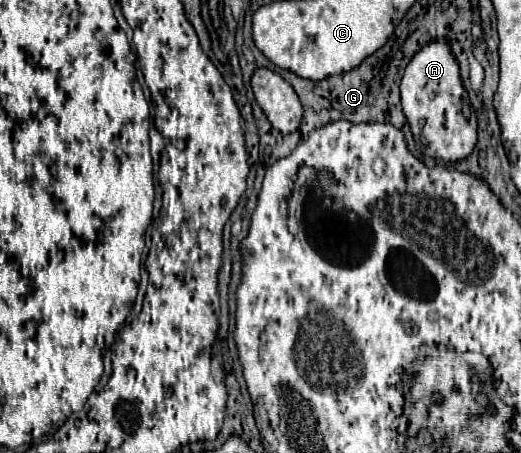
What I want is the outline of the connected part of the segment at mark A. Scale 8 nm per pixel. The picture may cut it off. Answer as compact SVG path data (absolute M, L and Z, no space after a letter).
M449 42L423 46L409 62L401 80L401 106L413 134L425 134L437 160L461 162L477 144L477 118L463 116L465 90L459 80L459 66L449 50Z

